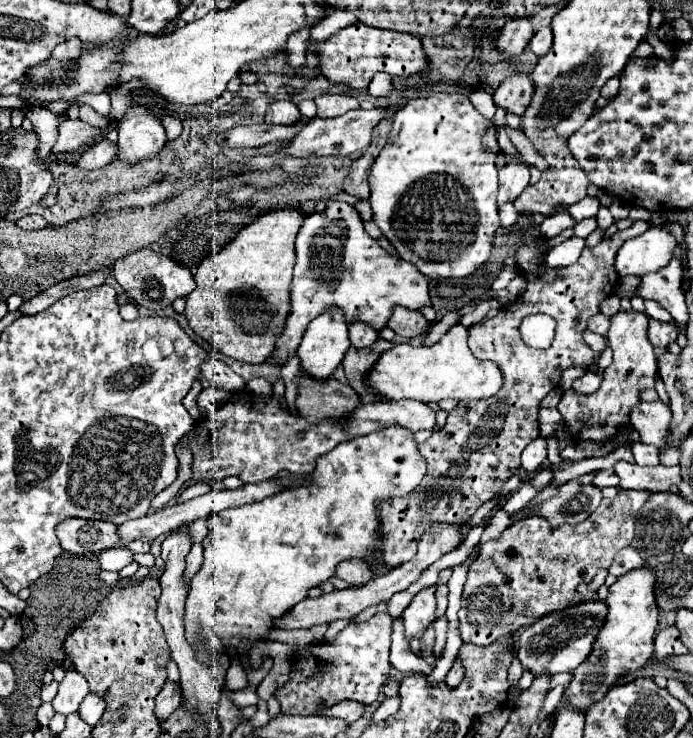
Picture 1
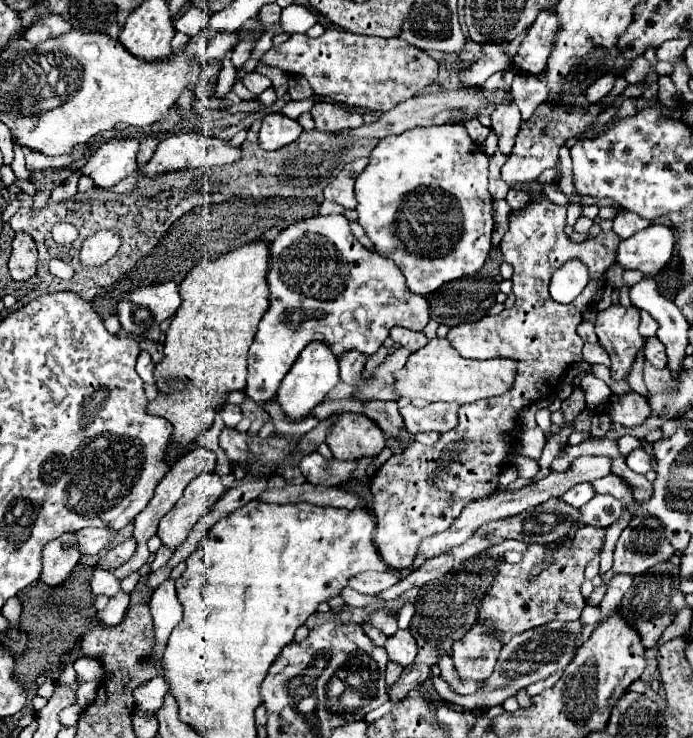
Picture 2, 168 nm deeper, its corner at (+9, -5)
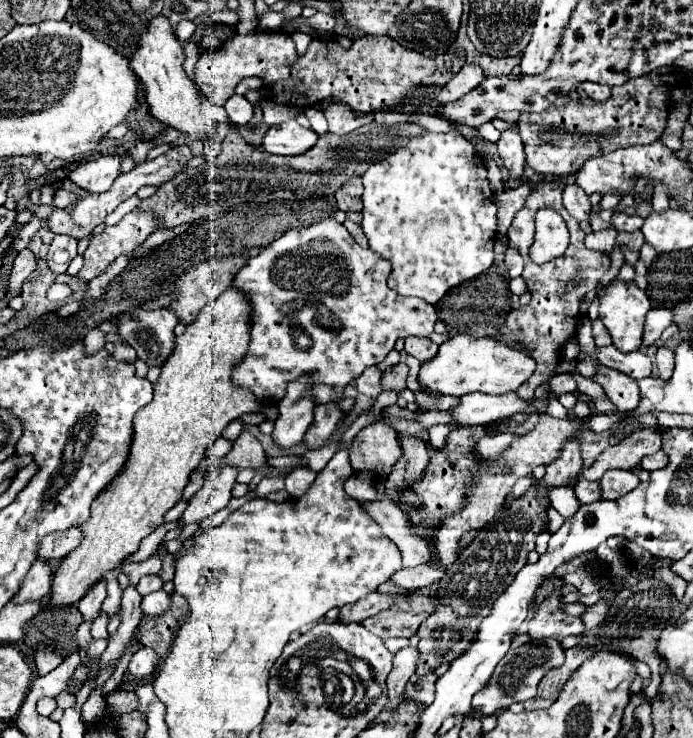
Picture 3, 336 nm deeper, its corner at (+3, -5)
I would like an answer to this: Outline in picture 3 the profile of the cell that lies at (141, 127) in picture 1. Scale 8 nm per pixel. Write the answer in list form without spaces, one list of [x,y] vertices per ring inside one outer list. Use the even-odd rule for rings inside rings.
[[[100,156],[96,160],[80,164],[76,170],[70,172],[68,178],[78,188],[90,194],[100,194],[112,186],[118,174],[120,174],[120,156]]]

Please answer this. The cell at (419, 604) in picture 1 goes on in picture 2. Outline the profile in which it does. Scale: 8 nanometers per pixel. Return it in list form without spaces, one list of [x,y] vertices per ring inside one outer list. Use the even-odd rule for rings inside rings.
[[[398,630],[394,636],[390,636],[386,642],[386,652],[388,652],[390,660],[394,660],[402,666],[412,664],[414,656],[416,656],[416,640],[414,640],[412,632]]]

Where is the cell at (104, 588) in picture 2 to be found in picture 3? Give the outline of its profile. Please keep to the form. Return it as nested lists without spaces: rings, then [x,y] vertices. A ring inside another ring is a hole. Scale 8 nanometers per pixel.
[[[98,582],[90,592],[88,596],[84,596],[80,602],[78,602],[78,610],[82,614],[82,618],[88,622],[88,620],[94,620],[100,612],[100,606],[106,598],[106,582]]]

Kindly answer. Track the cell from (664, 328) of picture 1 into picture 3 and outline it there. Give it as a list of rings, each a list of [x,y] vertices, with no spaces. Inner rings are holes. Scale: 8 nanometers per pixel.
[[[660,348],[656,352],[656,366],[662,380],[670,380],[674,372],[674,352],[668,348]]]

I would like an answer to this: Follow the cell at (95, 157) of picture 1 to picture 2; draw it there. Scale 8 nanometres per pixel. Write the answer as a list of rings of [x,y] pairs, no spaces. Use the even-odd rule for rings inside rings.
[[[74,170],[58,188],[54,188],[52,190],[52,196],[50,196],[50,200],[64,200],[64,198],[72,198],[74,194],[76,194],[76,190],[78,190],[78,180],[80,180],[80,176],[82,176],[82,172],[80,170]]]

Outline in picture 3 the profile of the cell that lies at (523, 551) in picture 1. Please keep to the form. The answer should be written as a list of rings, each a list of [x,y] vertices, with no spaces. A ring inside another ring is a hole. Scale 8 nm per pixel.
[[[552,598],[536,608],[534,618],[528,622],[528,634],[532,640],[562,640],[566,636],[580,636],[584,624],[580,618],[560,612],[560,600]]]

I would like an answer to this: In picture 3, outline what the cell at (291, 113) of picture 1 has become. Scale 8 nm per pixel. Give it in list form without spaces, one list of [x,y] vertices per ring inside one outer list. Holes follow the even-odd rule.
[[[288,120],[280,126],[272,126],[264,136],[264,150],[278,156],[298,156],[308,152],[318,142],[318,134],[312,128],[302,128],[296,120]]]

